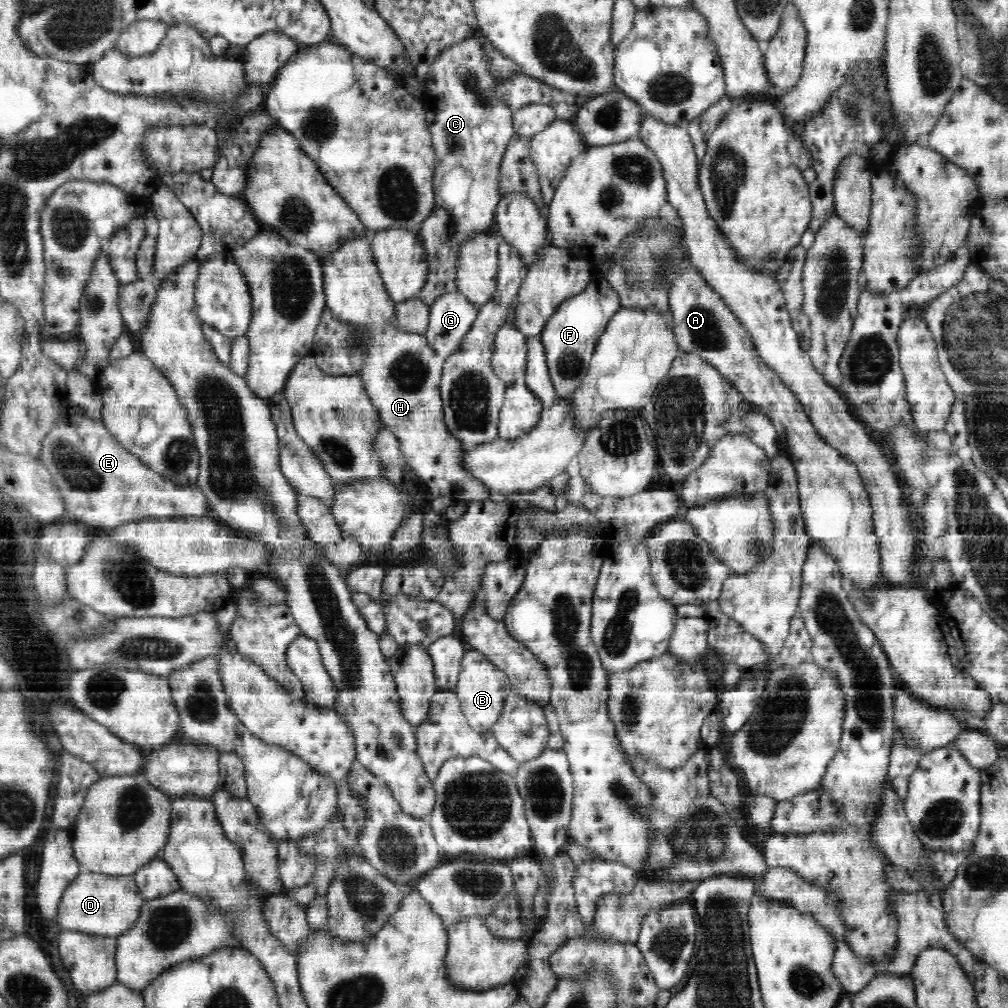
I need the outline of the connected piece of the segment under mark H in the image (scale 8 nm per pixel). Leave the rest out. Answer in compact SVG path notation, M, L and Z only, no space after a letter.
M365 235L359 237L358 240L352 240L344 242L343 246L340 246L335 253L326 254L322 256L323 261L323 271L326 277L324 278L324 296L327 299L327 309L330 309L330 312L338 320L345 322L345 324L353 325L354 328L364 328L365 332L369 333L370 338L367 340L366 347L366 356L364 363L360 367L360 371L357 372L357 375L360 376L361 382L365 386L366 393L368 397L372 400L372 405L379 410L380 420L383 422L383 425L388 427L389 433L397 439L397 442L400 443L401 454L404 455L405 464L407 468L412 473L415 478L422 478L424 484L428 486L429 493L428 497L434 499L439 496L446 496L446 494L451 494L452 498L458 501L472 501L472 500L487 500L490 497L491 490L488 489L486 483L477 479L474 475L470 474L470 471L466 469L466 462L463 462L463 457L466 456L466 448L463 444L460 443L460 440L452 435L446 424L444 423L444 410L443 410L443 401L441 398L441 379L443 376L443 365L445 364L445 359L440 357L439 354L436 354L436 351L428 345L427 335L420 332L411 332L405 331L402 327L398 326L398 315L396 314L396 309L398 308L398 302L395 302L395 299L391 297L391 294L388 294L387 287L384 286L383 278L380 277L380 271L377 269L378 265L375 263L375 258L373 252L371 251L370 235Z

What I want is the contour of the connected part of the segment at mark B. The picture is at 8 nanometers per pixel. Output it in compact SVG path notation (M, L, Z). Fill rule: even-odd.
M472 649L464 653L457 683L454 688L468 724L481 734L490 732L503 713L507 700L514 694L508 675L490 662L480 651Z

